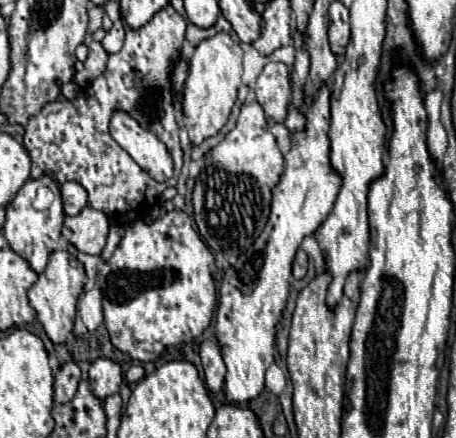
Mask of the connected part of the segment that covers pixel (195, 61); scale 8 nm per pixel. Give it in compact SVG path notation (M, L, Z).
M217 32L197 44L183 90L183 126L193 146L201 144L209 136L215 136L227 124L237 100L237 88L241 84L241 56L241 46L227 32Z

